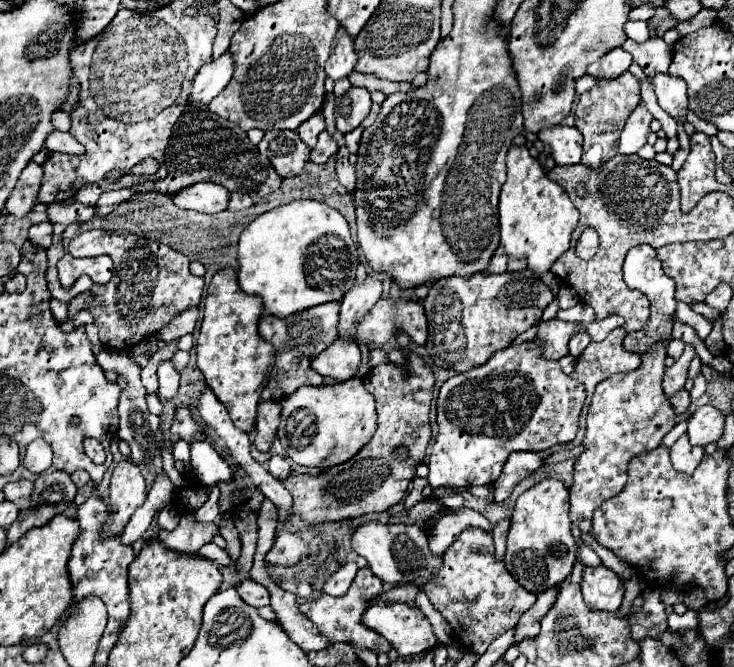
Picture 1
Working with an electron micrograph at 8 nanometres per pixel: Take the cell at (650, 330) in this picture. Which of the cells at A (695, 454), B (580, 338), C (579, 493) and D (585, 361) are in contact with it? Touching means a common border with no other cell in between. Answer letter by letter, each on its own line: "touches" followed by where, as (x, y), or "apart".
A: apart
B: apart
C: touches (654, 346)
D: touches (628, 350)

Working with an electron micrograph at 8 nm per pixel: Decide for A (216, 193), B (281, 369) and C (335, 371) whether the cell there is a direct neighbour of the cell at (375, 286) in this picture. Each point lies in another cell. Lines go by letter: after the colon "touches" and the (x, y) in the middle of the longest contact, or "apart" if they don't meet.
A: apart
B: touches (338, 319)
C: touches (347, 337)

